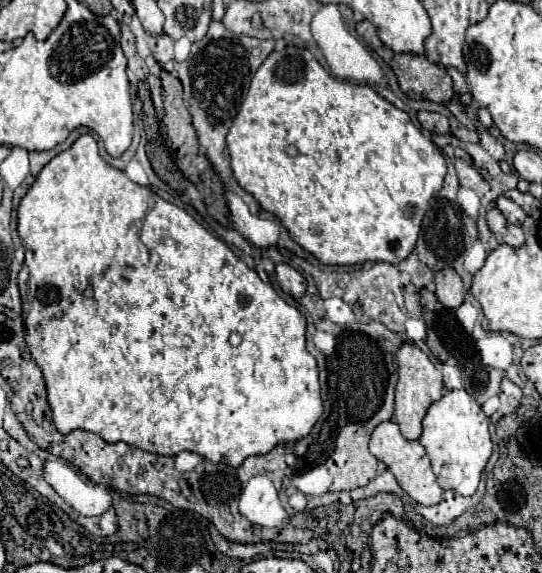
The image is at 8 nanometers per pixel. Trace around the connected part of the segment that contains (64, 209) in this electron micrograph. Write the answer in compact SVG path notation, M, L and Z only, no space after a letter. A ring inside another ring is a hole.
M91 134L79 136L69 150L59 152L39 172L19 204L19 236L25 246L25 262L19 272L21 300L23 304L27 300L25 344L43 372L53 422L61 434L87 430L99 434L105 442L127 442L159 456L177 456L189 450L211 462L241 466L247 456L267 454L283 442L305 438L323 414L317 362L305 348L305 316L289 306L269 282L263 282L253 268L239 260L223 240L211 236L193 216L109 166L99 156L99 146ZM147 244L161 246L159 256L153 258L145 250ZM231 334L239 334L241 342L231 344Z

